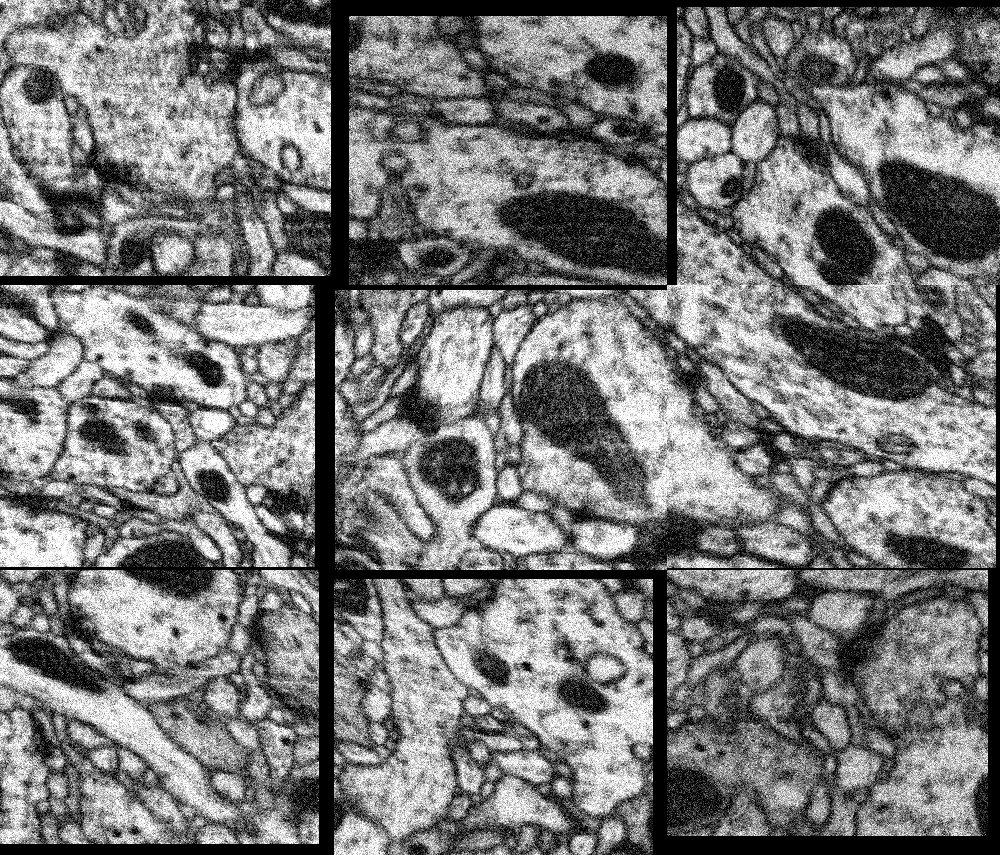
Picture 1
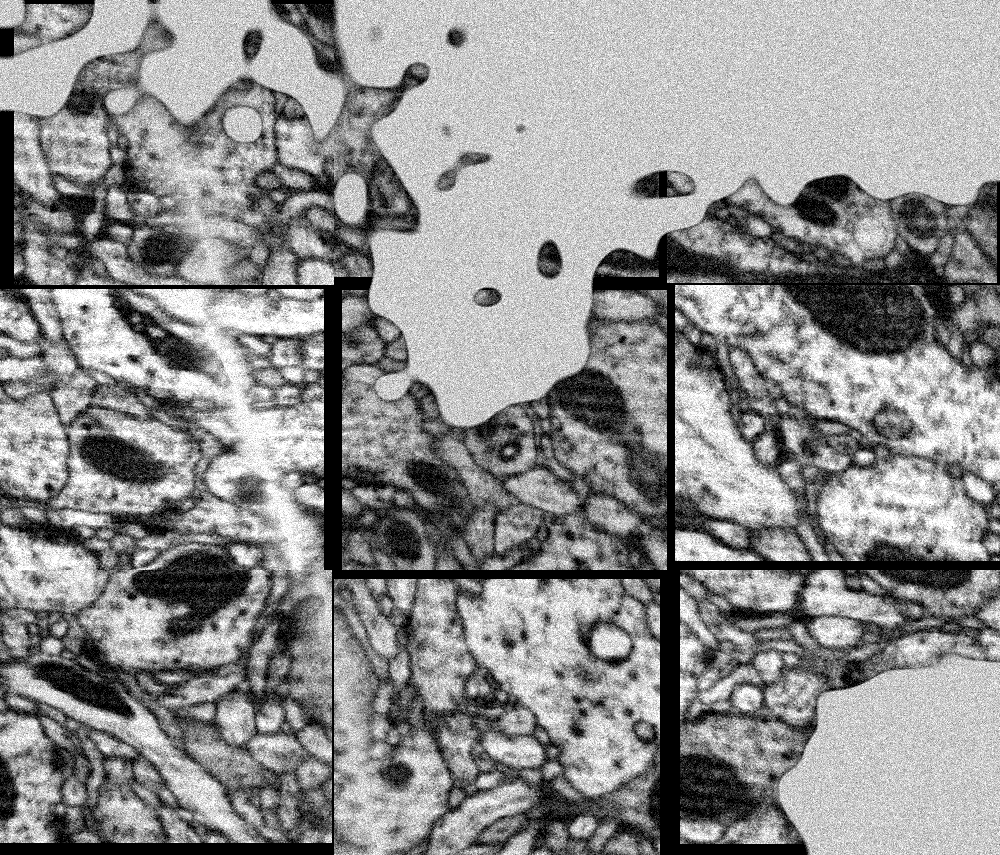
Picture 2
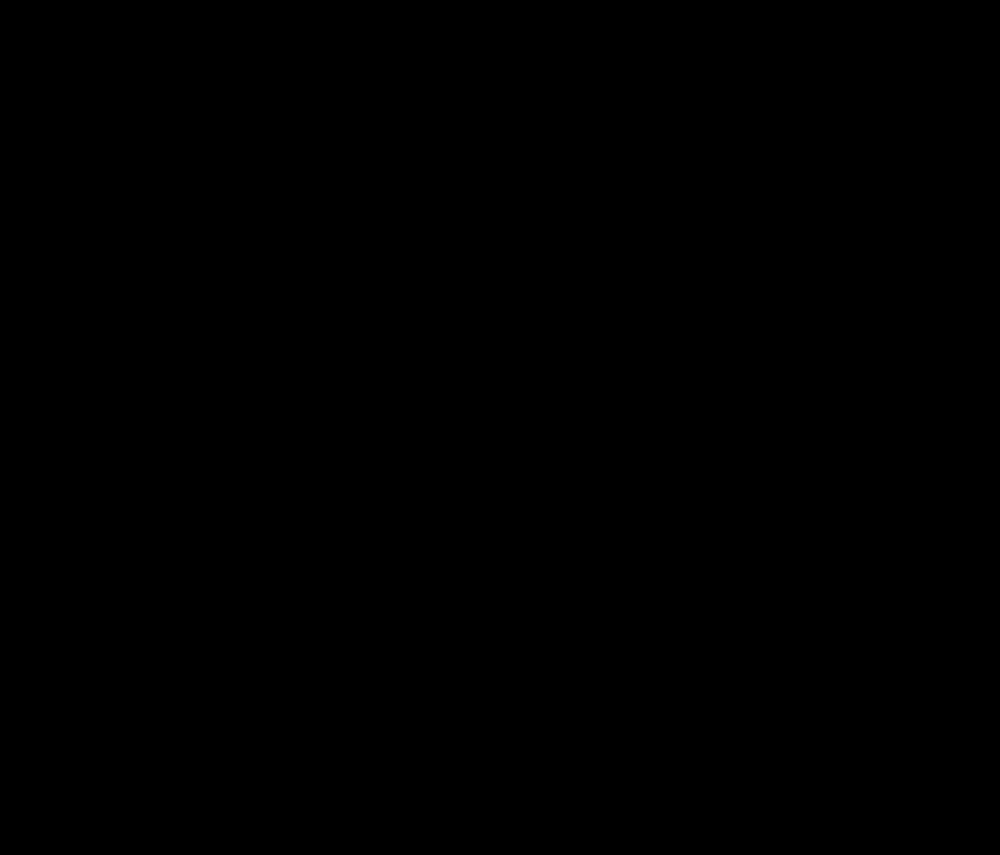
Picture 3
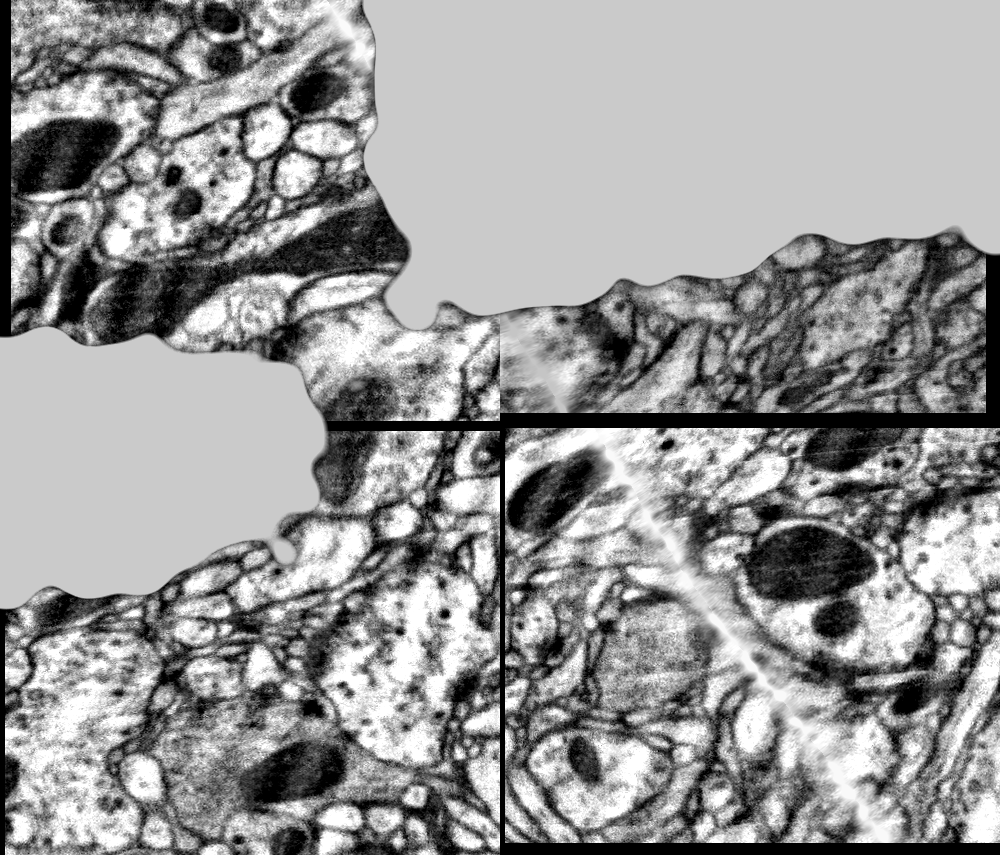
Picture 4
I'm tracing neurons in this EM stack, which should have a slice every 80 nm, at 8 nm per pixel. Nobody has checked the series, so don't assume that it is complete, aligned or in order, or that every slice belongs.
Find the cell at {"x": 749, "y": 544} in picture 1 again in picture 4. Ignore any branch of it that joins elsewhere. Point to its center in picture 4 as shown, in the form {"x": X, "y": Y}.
{"x": 209, "y": 580}

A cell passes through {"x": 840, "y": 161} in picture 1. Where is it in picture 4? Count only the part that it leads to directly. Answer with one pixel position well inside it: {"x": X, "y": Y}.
{"x": 141, "y": 164}

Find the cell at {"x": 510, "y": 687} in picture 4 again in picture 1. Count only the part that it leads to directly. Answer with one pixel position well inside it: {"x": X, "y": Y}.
{"x": 528, "y": 766}

